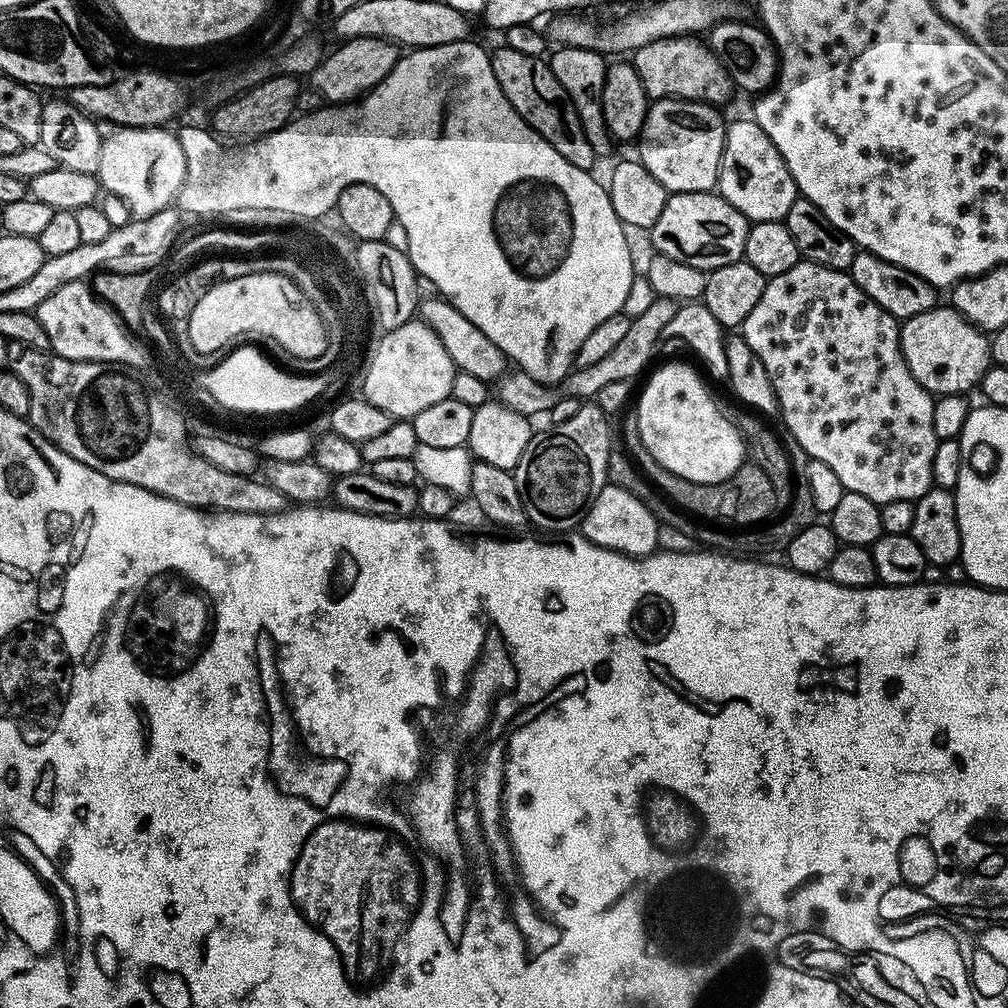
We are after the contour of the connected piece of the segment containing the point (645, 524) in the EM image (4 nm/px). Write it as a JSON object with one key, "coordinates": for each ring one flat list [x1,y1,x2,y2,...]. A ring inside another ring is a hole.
{"coordinates":[[607,483,604,489,594,498,590,510,584,516,579,531,590,542,602,546,606,550,621,552,623,556,651,556,657,551,658,530,661,525,656,521,649,505,639,500,630,490,622,490,618,486]]}

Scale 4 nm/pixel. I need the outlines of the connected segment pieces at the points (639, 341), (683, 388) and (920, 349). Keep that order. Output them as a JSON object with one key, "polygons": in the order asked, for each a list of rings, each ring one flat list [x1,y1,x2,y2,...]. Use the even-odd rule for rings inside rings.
{"polygons":[[[656,296,644,313,631,317,630,330,626,330,622,342,618,342,618,346,614,346,614,350,610,350,610,354,606,354,602,362,589,368,576,368,571,373,570,385,572,384,573,388,571,391,580,398,595,398,598,390,602,390,602,386,606,386,609,382,635,381,636,375,651,362,652,355,656,352,656,343,662,340,666,326,673,320,677,307,677,301,665,296]],[[668,364,649,378,634,415,648,453,682,478,717,484,729,480,745,463,746,445,741,429,720,413,699,374,684,364]],[[937,306,900,324,900,352,910,374,928,392,941,396,968,394,990,367,989,337,951,306]]]}

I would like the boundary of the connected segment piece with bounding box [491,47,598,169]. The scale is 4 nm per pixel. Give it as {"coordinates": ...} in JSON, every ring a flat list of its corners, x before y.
{"coordinates":[[504,47,491,53,494,78,498,78,498,86,502,86,502,94,528,125,550,142,566,162,579,168,591,169,592,163,598,160,596,151,586,142,586,134,582,130,582,122,578,122,578,114,558,78,554,78,551,67,541,57,530,54,518,54,518,50]]}

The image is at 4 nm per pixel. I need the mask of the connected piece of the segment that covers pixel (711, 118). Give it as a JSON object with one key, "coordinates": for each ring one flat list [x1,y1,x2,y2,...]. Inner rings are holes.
{"coordinates":[[652,100,638,137,640,163,662,182,662,186,673,192,711,192,720,179,720,159,724,153,724,133,726,120,719,116,711,104,700,104,696,100]]}

